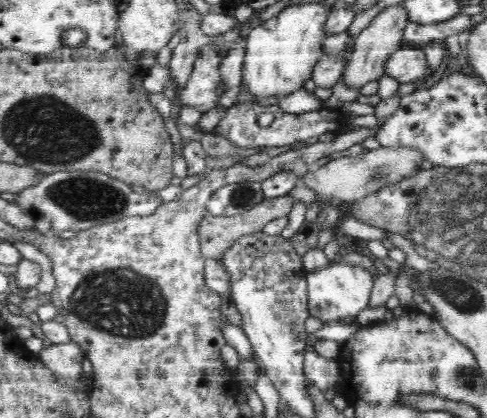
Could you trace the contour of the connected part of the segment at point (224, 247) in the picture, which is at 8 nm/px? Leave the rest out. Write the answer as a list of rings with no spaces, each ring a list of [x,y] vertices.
[[[288,194],[279,196],[277,199],[265,198],[249,211],[239,215],[231,217],[212,216],[210,213],[204,215],[200,224],[198,224],[201,254],[205,259],[221,258],[237,241],[240,241],[242,236],[252,234],[253,232],[260,232],[265,224],[268,224],[271,220],[288,216],[292,210],[292,204],[296,201],[300,202],[299,200],[294,200],[294,198]]]

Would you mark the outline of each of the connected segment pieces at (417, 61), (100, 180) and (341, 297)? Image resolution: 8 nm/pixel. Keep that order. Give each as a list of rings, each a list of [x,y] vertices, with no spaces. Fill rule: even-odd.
[[[404,45],[398,49],[384,64],[384,74],[396,79],[401,83],[416,82],[420,78],[428,76],[428,61],[426,55],[419,45]]]
[[[74,169],[71,172],[54,172],[17,192],[17,205],[35,220],[35,230],[58,236],[64,230],[83,231],[94,226],[118,222],[130,216],[153,215],[161,206],[158,193],[137,193],[104,172],[93,169]]]
[[[342,260],[330,262],[326,268],[320,268],[316,272],[308,272],[307,297],[310,316],[320,318],[324,324],[340,322],[347,317],[355,317],[368,307],[368,299],[372,292],[374,278],[368,270],[360,266],[344,264]]]

